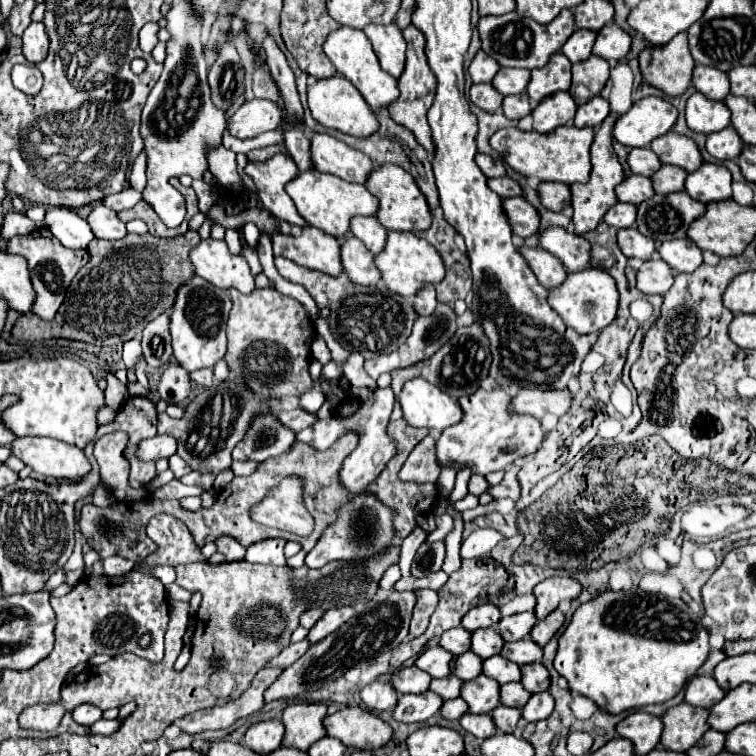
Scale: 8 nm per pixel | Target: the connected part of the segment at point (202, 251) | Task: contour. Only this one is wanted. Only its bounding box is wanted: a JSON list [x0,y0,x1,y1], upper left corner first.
[190,240,254,294]

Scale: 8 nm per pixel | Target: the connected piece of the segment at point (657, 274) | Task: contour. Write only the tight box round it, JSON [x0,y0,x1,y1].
[638,258,674,294]

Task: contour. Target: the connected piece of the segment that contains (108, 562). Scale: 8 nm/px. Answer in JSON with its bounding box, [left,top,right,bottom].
[104,556,134,576]

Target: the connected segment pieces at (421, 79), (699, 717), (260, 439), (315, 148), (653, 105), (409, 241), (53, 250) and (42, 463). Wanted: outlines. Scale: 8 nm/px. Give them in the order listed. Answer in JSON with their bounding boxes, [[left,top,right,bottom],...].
[[388,26,436,152],[660,704,710,752],[232,412,296,462],[312,134,374,184],[614,96,676,148],[374,232,446,296],[6,232,90,320],[12,438,92,480]]

